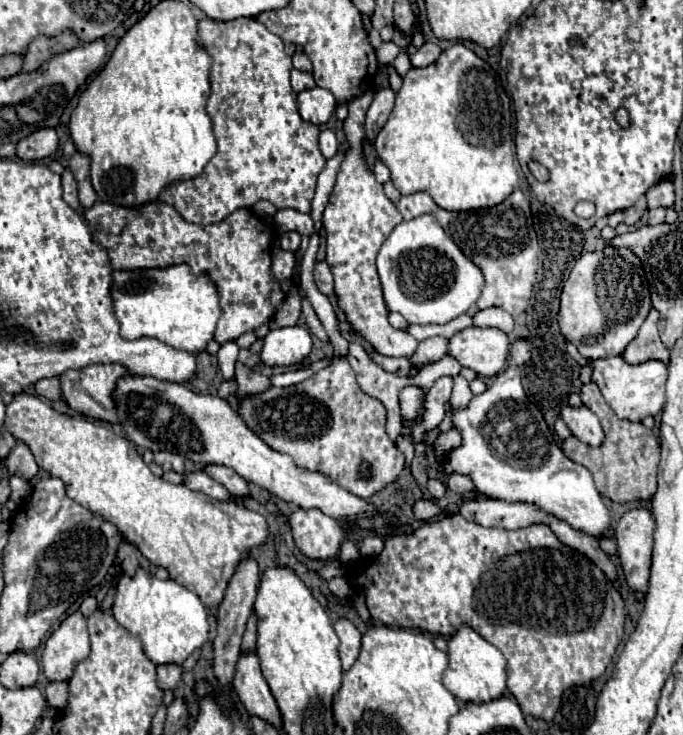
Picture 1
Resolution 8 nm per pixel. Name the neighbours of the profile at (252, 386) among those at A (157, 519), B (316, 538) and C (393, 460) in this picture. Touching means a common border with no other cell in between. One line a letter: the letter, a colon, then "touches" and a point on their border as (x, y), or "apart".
A: apart
B: apart
C: touches (254, 394)

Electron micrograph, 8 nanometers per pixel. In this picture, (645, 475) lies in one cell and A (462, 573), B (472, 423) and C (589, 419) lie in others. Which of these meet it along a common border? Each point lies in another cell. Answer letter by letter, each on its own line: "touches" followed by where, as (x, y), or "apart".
A: apart
B: touches (584, 467)
C: touches (600, 425)

